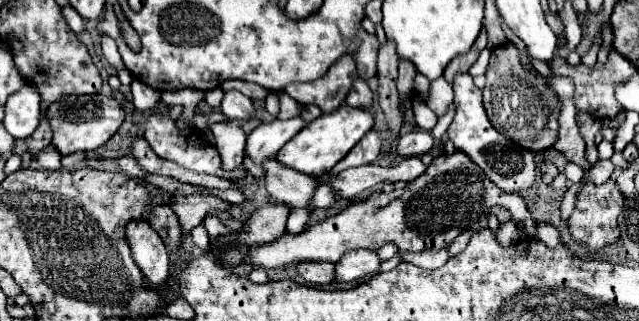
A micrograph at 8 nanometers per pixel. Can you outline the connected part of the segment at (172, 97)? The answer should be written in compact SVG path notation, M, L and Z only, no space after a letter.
M184 88L178 91L164 91L161 101L167 105L181 105L184 115L178 119L180 127L192 127L192 117L196 113L198 104L204 99L205 93L200 90Z

